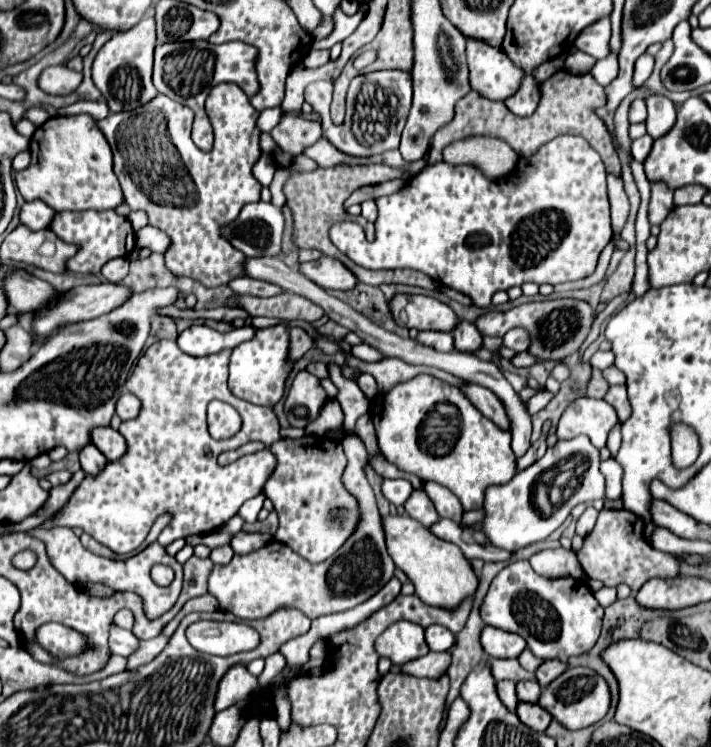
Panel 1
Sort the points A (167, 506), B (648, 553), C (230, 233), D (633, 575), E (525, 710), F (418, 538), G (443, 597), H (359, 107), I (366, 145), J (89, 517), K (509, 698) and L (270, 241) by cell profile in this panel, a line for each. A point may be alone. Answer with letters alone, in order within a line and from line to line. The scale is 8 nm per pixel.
A J
B D
C L
E
F G
H I
K

